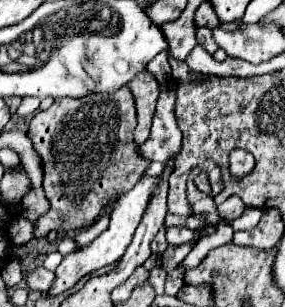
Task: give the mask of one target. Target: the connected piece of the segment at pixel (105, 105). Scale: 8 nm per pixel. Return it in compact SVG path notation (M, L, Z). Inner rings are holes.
M121 87L115 93L95 93L85 95L81 99L57 99L47 111L39 111L35 117L35 127L31 127L31 141L33 149L39 153L41 159L45 159L45 171L47 171L47 199L51 203L49 211L37 221L35 227L65 227L67 233L73 233L77 229L89 227L93 223L93 217L101 213L101 209L109 203L111 195L127 193L135 187L141 173L147 169L149 161L139 157L137 145L133 141L133 129L135 129L135 103L133 95L127 87Z

